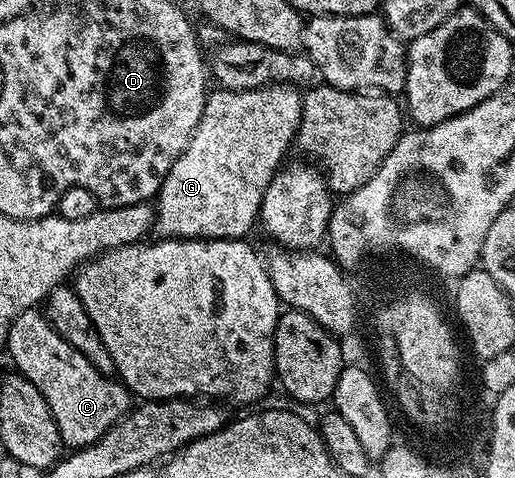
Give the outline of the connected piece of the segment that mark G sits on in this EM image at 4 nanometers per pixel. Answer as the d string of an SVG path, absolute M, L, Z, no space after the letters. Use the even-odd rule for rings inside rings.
M265 85L263 89L247 89L246 91L217 88L215 92L207 94L200 122L190 139L190 143L184 148L182 155L174 163L174 167L170 167L166 179L160 184L159 193L154 198L154 208L156 211L154 229L155 232L160 232L157 234L161 238L187 239L189 241L238 241L247 238L249 236L247 233L251 231L252 225L254 229L254 226L257 224L262 195L266 195L266 187L270 187L270 179L274 179L274 175L281 168L282 162L285 160L285 158L283 159L284 152L288 148L290 150L293 148L296 132L300 126L302 107L304 106L302 93L299 88L291 85Z

